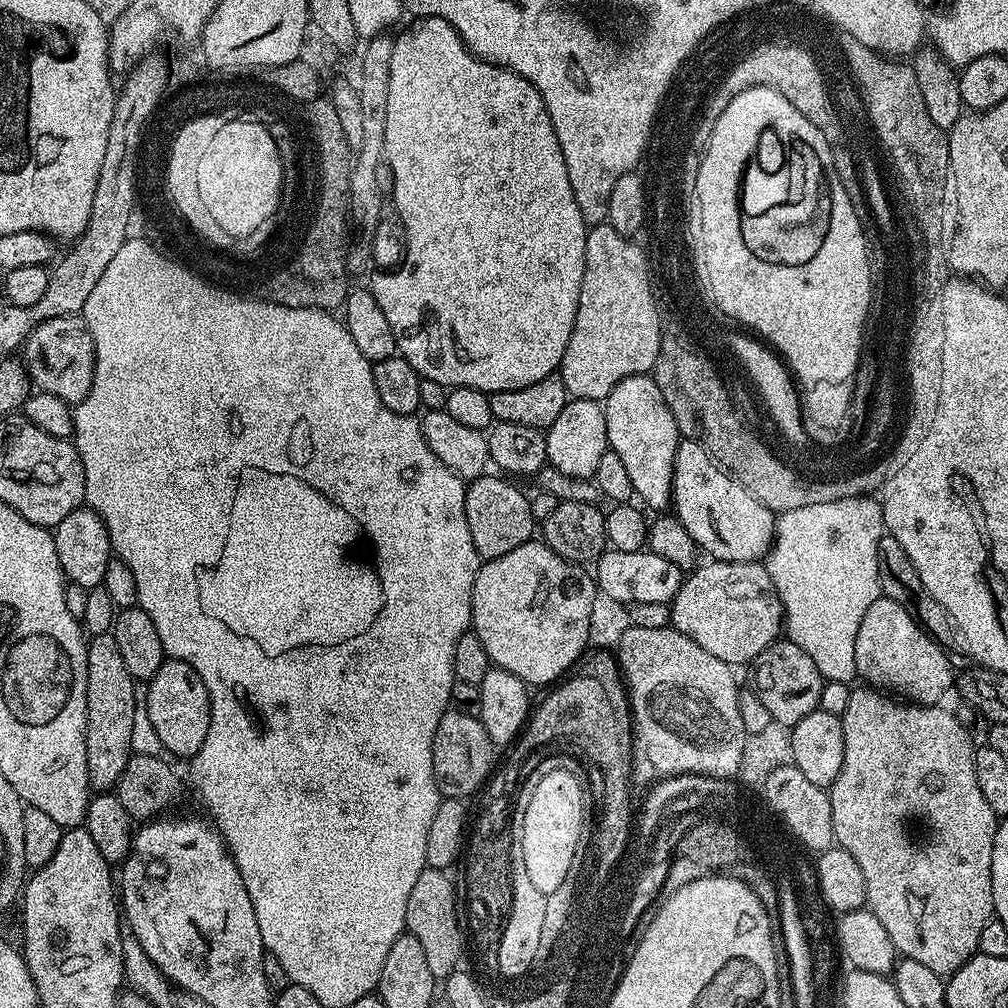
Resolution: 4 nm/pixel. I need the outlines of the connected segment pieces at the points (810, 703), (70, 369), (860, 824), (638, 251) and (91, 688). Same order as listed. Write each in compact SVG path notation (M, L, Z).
M781 638L774 641L752 661L750 671L750 688L762 700L777 725L791 726L802 722L806 714L815 712L820 707L820 695L826 683L825 678L818 674L818 666L814 666L810 654L806 654L806 650L802 650L802 646L798 646L792 640Z
M63 316L50 318L39 324L29 334L22 345L22 363L28 369L28 379L39 391L49 392L62 398L70 405L81 404L90 394L90 386L94 382L94 366L96 365L96 351L92 341L92 331L88 329L80 316Z
M861 686L862 688L853 687L849 694L849 702L843 716L840 717L842 722L842 742L844 743L844 753L842 754L842 770L838 770L838 778L832 784L828 797L830 798L830 810L832 811L832 821L834 822L834 840L841 848L845 848L854 858L854 862L858 862L858 866L862 866L862 878L866 878L866 905L868 911L874 914L874 918L878 918L878 922L882 922L882 927L886 930L886 934L890 934L890 942L894 942L897 953L905 960L913 960L914 962L923 962L929 970L934 970L934 974L945 978L953 976L963 964L978 952L978 938L982 938L982 929L986 926L986 922L994 919L994 890L992 889L992 879L990 878L990 862L994 854L994 834L998 817L994 814L994 810L990 810L990 805L986 802L986 797L982 795L982 790L978 787L978 774L974 774L974 758L976 757L976 748L972 744L972 736L964 729L964 724L952 712L947 712L944 706L924 707L921 704L911 702L901 702L899 699L893 698L891 695L885 694L883 691L877 690L871 686Z
M607 222L588 228L578 314L574 318L570 342L566 342L566 354L562 354L558 369L571 399L602 402L610 390L622 382L622 378L651 373L656 366L660 349L659 311L652 309L652 296L648 296L649 275L644 270L644 263L647 262L645 249L636 245L636 242L635 239L618 234L618 230L614 230Z
M111 632L91 637L86 654L86 770L88 787L92 790L115 789L127 762L134 755L132 735L136 732L136 712L138 716L137 681L133 680L126 662L122 659L122 650L118 650L116 639Z

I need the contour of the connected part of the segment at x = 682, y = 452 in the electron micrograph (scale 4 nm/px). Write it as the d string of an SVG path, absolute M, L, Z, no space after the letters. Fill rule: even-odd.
M681 439L674 454L672 503L674 514L690 530L697 549L709 552L712 560L760 562L772 551L776 516L758 502L719 464L709 460L698 442Z

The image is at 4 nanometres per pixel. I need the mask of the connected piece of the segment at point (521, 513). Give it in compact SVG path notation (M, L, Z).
M500 474L492 475L479 476L464 490L466 522L470 525L470 538L474 538L474 550L478 550L481 561L502 558L502 554L510 554L514 546L522 546L534 536L529 497L524 496L522 489L515 488L511 479Z

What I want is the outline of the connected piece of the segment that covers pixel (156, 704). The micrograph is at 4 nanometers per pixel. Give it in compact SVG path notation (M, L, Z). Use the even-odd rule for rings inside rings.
M165 659L162 666L158 666L158 674L147 681L148 693L142 696L142 712L148 715L148 724L156 735L156 740L172 756L185 756L191 758L198 754L202 742L206 740L206 730L210 730L210 698L206 690L206 682L198 678L198 674L186 662Z

